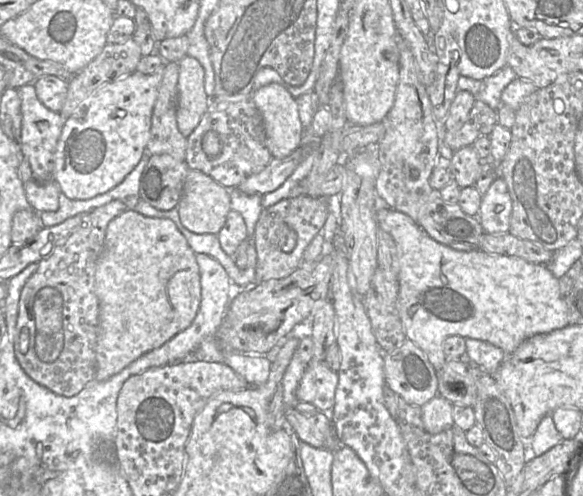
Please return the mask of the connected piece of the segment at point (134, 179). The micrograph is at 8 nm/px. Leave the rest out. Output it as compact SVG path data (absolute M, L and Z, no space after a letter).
M148 148L143 152L141 160L136 167L125 177L125 179L108 192L98 195L90 201L91 208L98 208L112 200L120 200L125 204L127 210L134 210L140 200L139 188L142 172L151 157Z

